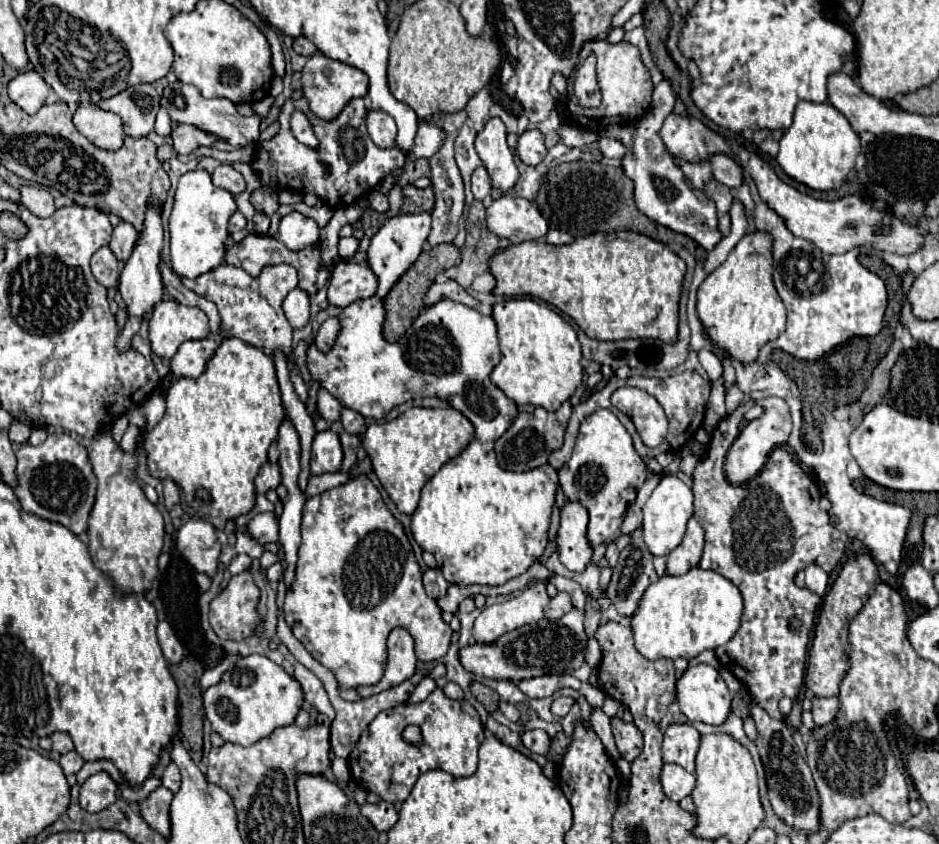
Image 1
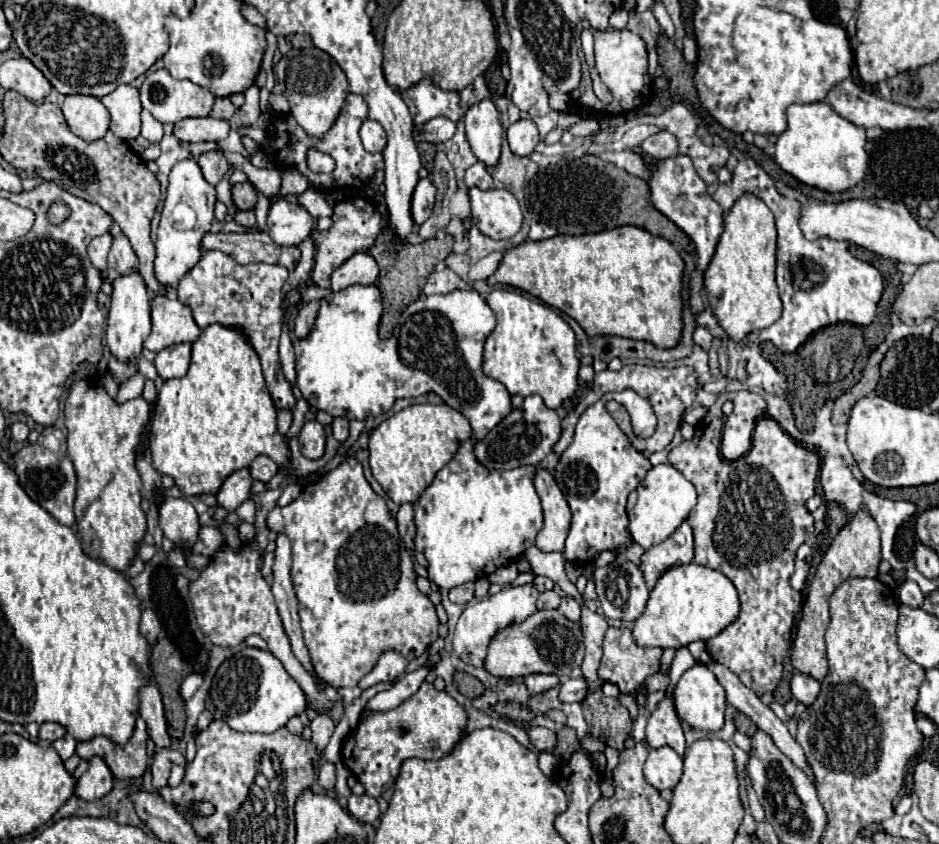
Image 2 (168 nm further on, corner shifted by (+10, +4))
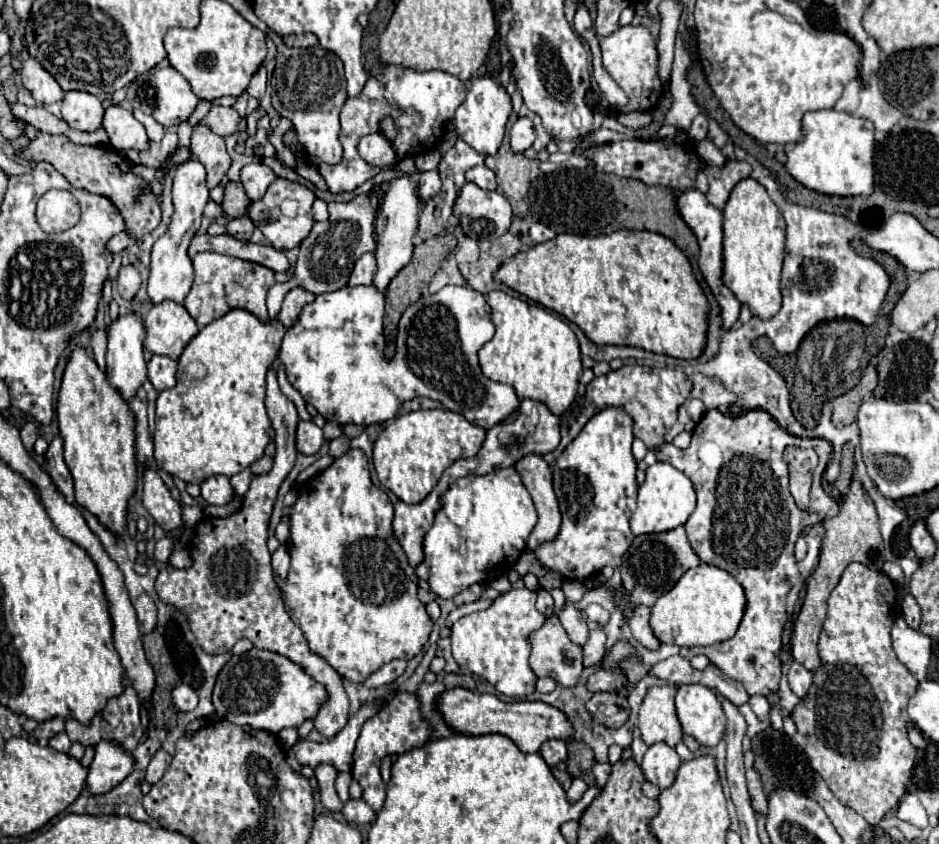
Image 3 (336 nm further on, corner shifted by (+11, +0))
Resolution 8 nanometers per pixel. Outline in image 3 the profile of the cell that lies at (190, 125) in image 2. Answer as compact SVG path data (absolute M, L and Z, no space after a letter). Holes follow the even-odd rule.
M213 105L209 115L203 119L213 133L221 135L221 137L227 137L227 135L233 135L237 129L239 129L239 113L233 109L233 107L223 107L223 105Z

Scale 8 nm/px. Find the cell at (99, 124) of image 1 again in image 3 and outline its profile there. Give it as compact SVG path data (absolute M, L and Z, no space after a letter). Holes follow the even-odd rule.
M67 91L61 105L61 115L69 127L77 131L95 131L103 121L103 105L97 95L85 91Z

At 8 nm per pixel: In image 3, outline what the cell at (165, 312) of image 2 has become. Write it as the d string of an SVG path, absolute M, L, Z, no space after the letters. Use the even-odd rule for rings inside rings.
M163 301L153 305L145 325L145 349L155 355L165 355L171 359L179 359L185 345L197 335L199 327L195 319L187 313L181 303Z

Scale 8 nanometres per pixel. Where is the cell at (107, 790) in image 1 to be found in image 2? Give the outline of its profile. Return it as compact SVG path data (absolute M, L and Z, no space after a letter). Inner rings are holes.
M92 757L88 771L78 779L74 793L80 799L94 801L94 799L102 799L104 795L108 795L112 787L114 787L114 777L110 769L106 767L106 763L100 757Z

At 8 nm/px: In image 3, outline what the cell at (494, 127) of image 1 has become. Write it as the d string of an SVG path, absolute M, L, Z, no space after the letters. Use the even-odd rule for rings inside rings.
M489 75L477 77L477 79L471 81L467 99L455 111L455 117L453 117L455 133L459 135L459 139L463 139L467 145L471 145L481 155L495 155L501 141L503 141L505 123L507 123L511 111L513 111L511 97L505 91L505 87L499 85L495 79L491 79Z

